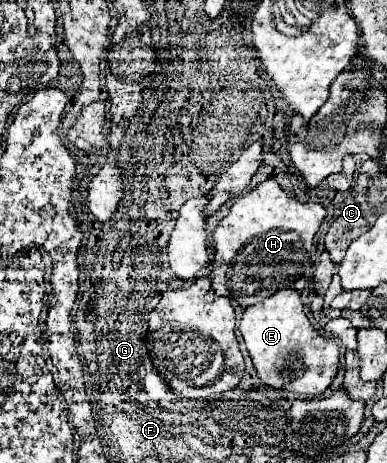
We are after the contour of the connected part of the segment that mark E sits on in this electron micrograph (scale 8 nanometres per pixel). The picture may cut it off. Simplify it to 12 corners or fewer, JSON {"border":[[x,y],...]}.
{"border":[[296,289],[246,307],[240,335],[258,377],[316,397],[338,345],[310,325]]}

